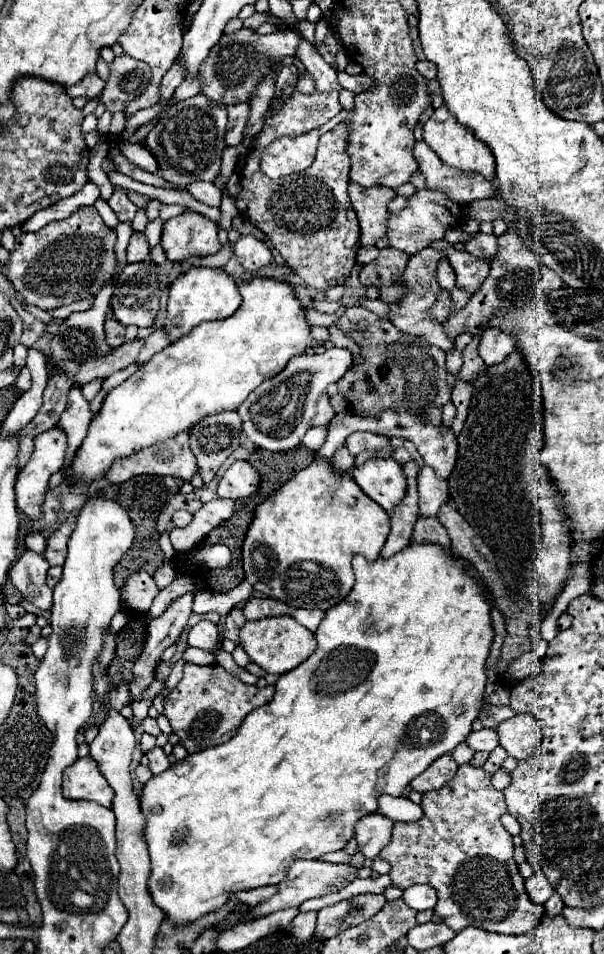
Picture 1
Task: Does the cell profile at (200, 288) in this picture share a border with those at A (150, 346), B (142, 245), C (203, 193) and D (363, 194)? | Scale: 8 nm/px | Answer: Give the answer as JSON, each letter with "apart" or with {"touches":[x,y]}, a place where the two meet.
{"A":{"touches":[166,333]},"B":"apart","C":"apart","D":"apart"}

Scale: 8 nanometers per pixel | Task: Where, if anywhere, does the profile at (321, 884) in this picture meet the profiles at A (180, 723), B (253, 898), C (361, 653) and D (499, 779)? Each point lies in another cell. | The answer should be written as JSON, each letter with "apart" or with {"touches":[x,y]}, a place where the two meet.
{"A":"apart","B":{"touches":[267,899]},"C":{"touches":[291,865]},"D":"apart"}

